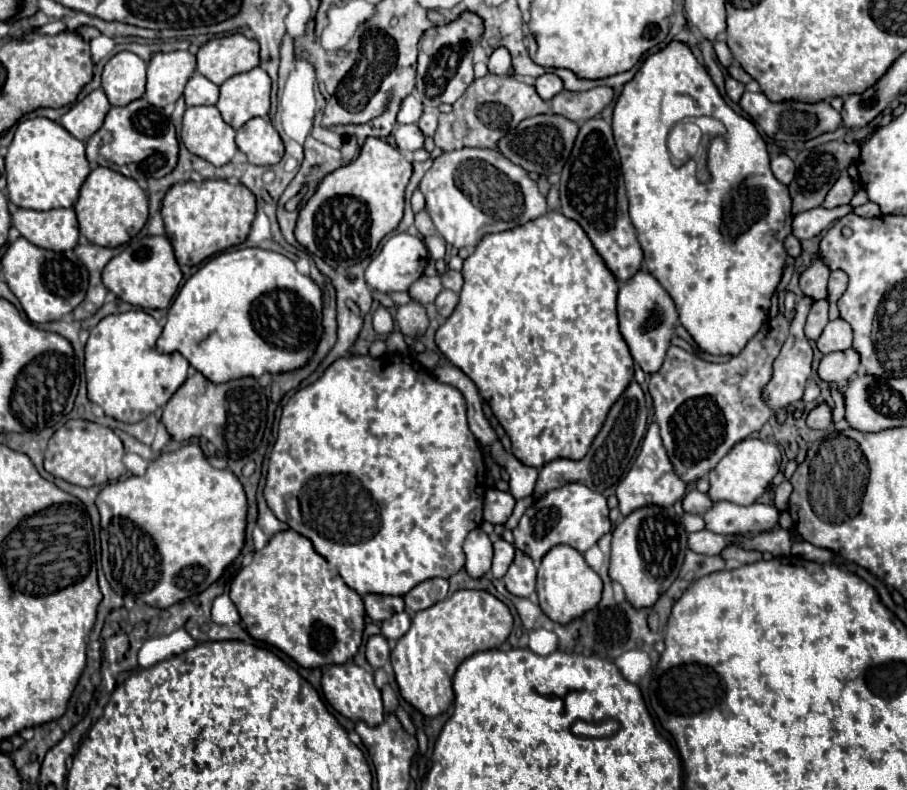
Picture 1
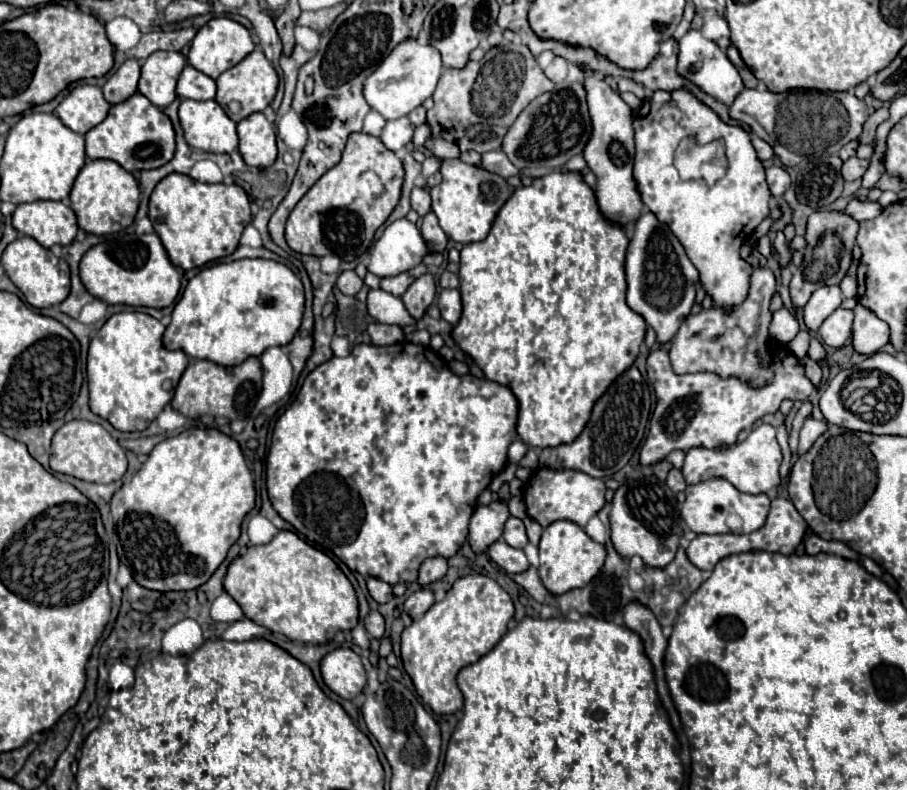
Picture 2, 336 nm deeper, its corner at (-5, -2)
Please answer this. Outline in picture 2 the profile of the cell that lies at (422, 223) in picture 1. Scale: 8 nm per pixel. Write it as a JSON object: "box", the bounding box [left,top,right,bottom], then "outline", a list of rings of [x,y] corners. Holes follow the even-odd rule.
{"box":[410,188,432,216],"outline":[[[414,188],[410,200],[412,200],[412,210],[416,210],[418,216],[426,216],[432,210],[432,206],[430,206],[430,194],[424,188]]]}

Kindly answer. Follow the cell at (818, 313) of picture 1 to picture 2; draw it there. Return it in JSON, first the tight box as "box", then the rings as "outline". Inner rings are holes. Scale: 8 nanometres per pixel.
{"box":[804,286,842,332],"outline":[[[822,286],[818,288],[808,304],[804,306],[804,322],[806,326],[816,332],[820,324],[842,304],[842,292],[838,286]]]}

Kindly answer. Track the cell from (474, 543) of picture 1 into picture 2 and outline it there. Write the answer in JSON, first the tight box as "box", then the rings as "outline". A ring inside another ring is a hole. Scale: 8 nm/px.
{"box":[468,500,508,554],"outline":[[[500,500],[490,502],[488,506],[478,506],[476,512],[472,514],[470,520],[470,534],[468,534],[468,544],[476,554],[482,554],[500,540],[504,522],[508,520],[508,506]]]}

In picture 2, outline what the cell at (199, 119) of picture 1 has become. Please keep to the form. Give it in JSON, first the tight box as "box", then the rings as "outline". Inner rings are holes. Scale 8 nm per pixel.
{"box":[178,100,238,154],"outline":[[[182,100],[178,116],[186,142],[192,148],[212,154],[230,154],[238,148],[236,122],[226,116],[218,102]]]}

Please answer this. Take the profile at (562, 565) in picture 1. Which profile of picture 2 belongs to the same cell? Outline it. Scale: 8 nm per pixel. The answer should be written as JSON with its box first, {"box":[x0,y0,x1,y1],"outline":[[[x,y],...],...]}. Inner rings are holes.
{"box":[540,520,606,596],"outline":[[[560,520],[550,524],[540,538],[540,578],[542,584],[546,586],[548,592],[560,596],[566,594],[574,588],[584,588],[594,576],[598,576],[598,572],[602,570],[604,558],[606,558],[606,550],[602,544],[596,544],[578,524],[568,522],[568,520]]]}

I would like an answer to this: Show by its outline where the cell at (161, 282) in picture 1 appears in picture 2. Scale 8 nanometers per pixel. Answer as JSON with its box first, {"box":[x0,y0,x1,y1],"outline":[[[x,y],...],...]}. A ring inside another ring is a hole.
{"box":[80,234,180,308],"outline":[[[118,234],[86,252],[80,262],[80,278],[88,292],[108,304],[166,308],[180,292],[180,270],[170,262],[156,234]]]}

